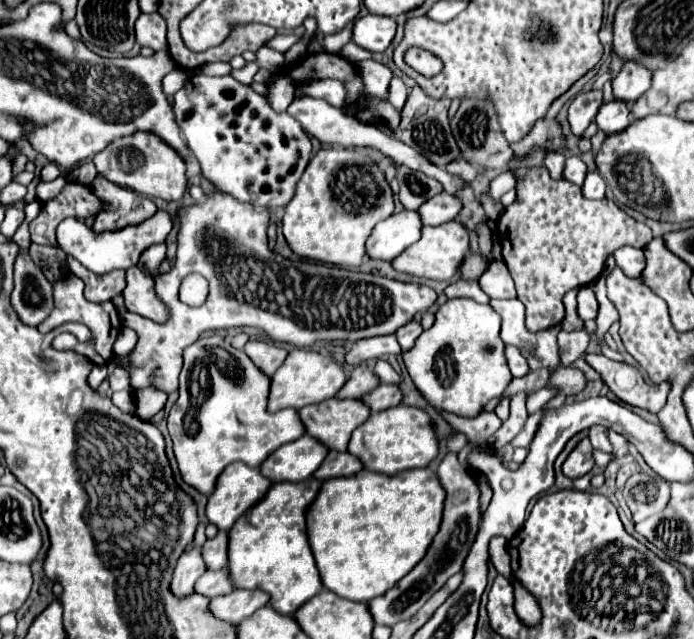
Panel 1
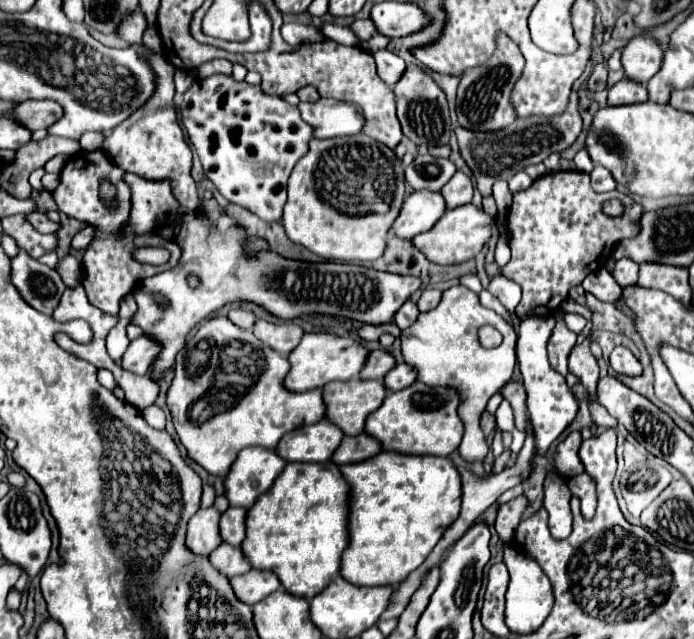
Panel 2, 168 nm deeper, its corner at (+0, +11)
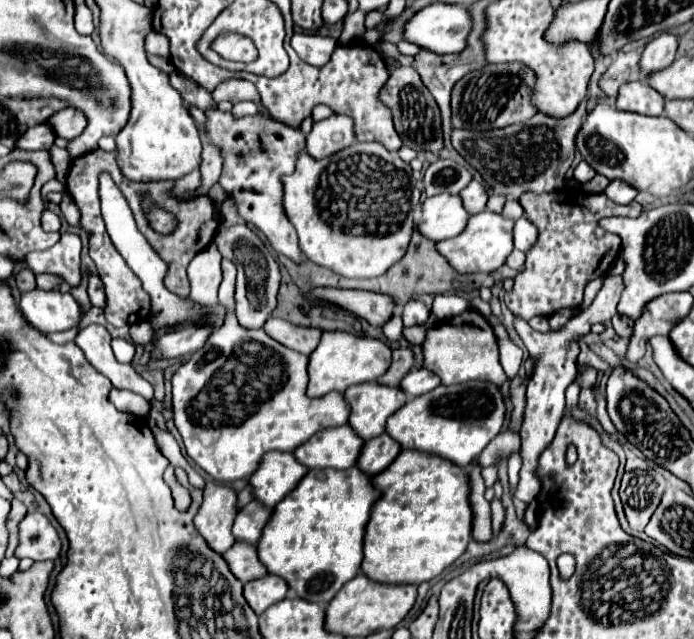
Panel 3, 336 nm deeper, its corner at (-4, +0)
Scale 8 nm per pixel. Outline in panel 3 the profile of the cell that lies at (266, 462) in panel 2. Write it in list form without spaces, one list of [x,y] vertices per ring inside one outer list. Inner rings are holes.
[[[269,451],[269,455],[265,455],[265,459],[261,461],[259,471],[251,475],[255,499],[261,499],[261,503],[269,503],[269,507],[275,507],[297,487],[307,471],[309,469],[301,465],[293,457],[293,453]]]

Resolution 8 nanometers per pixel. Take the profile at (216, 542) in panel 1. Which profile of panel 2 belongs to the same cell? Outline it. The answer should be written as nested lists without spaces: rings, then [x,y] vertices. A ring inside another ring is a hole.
[[[227,508],[223,514],[221,514],[221,522],[219,522],[219,534],[221,534],[221,540],[231,544],[231,546],[239,546],[245,538],[245,508]]]

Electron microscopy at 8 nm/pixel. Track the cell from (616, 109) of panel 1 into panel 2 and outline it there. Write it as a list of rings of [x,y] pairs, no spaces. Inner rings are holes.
[[[623,78],[613,88],[609,88],[607,106],[623,106],[623,104],[635,104],[635,102],[645,102],[645,100],[647,100],[645,88],[641,84],[633,84],[633,80]]]

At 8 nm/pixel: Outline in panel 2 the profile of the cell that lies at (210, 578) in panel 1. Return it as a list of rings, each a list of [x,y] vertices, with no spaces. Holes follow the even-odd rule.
[[[219,544],[215,548],[215,552],[209,556],[209,562],[213,564],[213,568],[219,574],[223,574],[227,578],[233,578],[233,576],[239,576],[239,574],[245,574],[251,570],[241,548],[233,548],[229,544]]]

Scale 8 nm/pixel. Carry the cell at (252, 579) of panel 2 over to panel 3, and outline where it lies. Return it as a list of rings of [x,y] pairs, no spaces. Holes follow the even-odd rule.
[[[267,573],[261,579],[245,583],[245,599],[257,615],[261,615],[267,607],[275,605],[277,601],[285,599],[287,593],[289,593],[287,581],[273,573]]]

